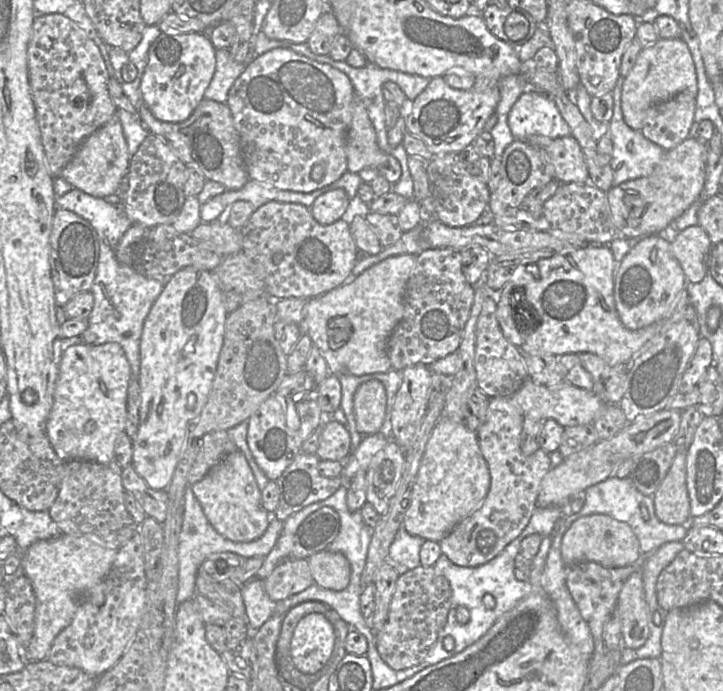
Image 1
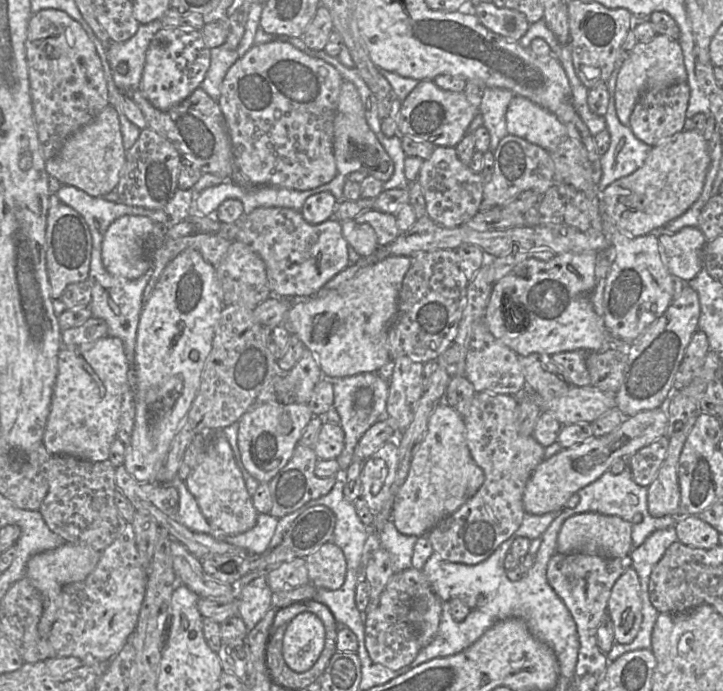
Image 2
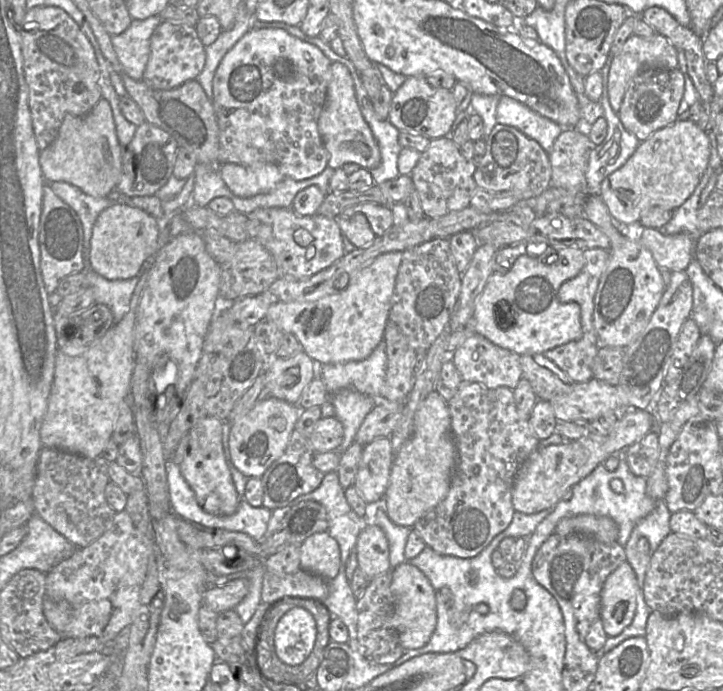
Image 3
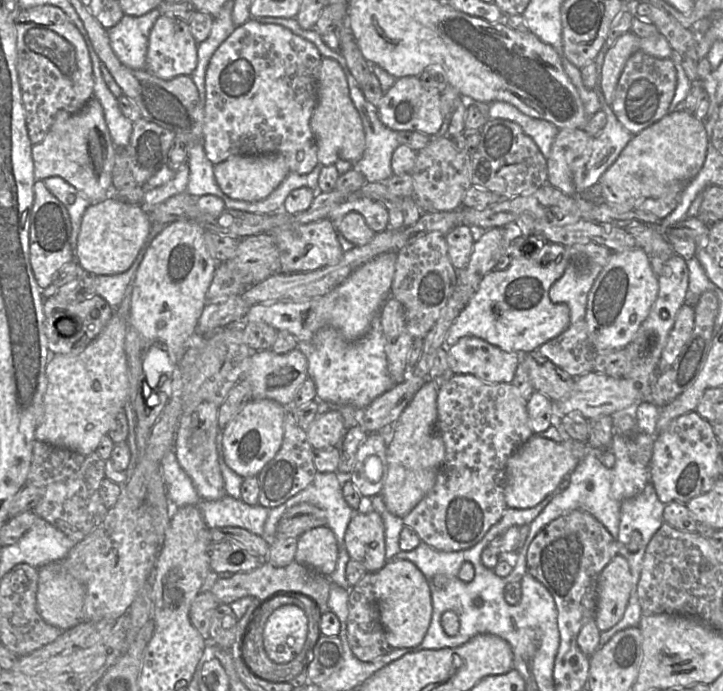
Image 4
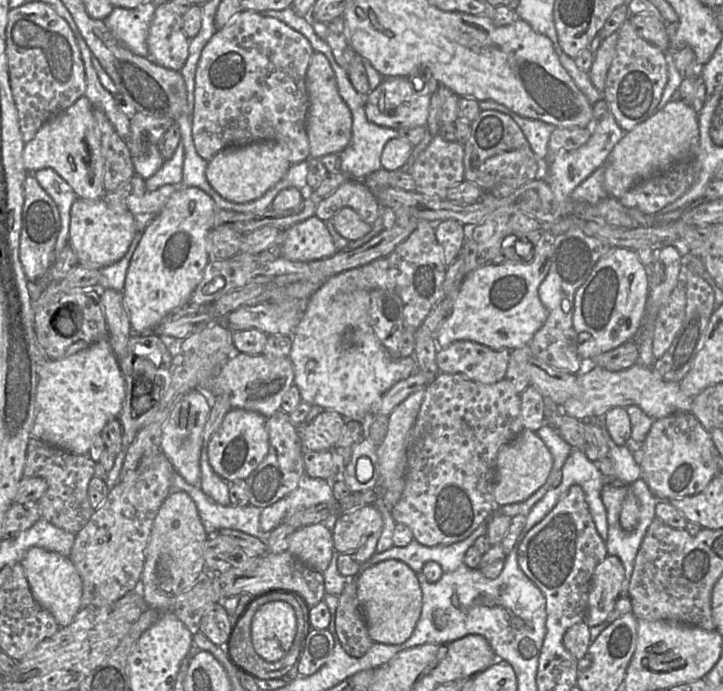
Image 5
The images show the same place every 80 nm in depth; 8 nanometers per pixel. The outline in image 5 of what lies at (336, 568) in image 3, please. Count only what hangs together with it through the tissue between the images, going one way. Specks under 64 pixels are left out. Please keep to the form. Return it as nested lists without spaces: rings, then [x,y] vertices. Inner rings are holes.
[[[330,522],[296,529],[290,537],[288,551],[302,562],[323,573],[328,568],[334,553]]]

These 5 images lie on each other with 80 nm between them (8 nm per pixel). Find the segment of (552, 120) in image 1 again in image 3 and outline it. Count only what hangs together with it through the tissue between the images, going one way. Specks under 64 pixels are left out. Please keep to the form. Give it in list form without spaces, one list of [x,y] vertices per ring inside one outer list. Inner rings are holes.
[[[501,96],[496,112],[500,124],[512,126],[535,140],[549,155],[562,126],[530,109],[525,104],[508,96]]]

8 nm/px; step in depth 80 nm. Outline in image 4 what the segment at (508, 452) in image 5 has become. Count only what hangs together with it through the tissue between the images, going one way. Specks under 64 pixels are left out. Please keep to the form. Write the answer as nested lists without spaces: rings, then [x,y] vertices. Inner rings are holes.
[[[533,434],[508,459],[504,498],[508,508],[528,509],[539,504],[547,494],[571,474],[592,449],[587,442],[568,440],[556,443]]]

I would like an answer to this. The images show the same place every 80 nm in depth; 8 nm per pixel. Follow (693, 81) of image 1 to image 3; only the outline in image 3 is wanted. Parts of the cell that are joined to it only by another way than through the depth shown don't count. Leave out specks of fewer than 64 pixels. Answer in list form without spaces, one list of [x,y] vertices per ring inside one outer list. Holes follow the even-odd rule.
[[[655,33],[652,37],[642,38],[632,34],[624,43],[621,51],[616,55],[609,69],[608,97],[611,108],[617,114],[632,79],[643,69],[670,70],[678,68],[678,50],[663,35]]]

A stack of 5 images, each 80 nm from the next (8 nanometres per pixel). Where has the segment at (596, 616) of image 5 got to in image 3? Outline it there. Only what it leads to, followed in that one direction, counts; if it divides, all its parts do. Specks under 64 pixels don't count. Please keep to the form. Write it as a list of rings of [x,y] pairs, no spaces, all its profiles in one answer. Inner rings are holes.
[[[626,561],[606,578],[601,593],[600,619],[609,637],[620,635],[633,621],[638,585]]]

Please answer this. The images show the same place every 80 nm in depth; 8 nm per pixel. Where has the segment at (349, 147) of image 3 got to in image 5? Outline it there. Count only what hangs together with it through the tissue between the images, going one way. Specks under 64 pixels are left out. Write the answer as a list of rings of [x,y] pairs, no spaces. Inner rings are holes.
[[[314,51],[306,73],[306,88],[309,97],[307,134],[310,157],[316,159],[331,153],[340,153],[351,142],[352,114],[339,94],[335,73],[329,60],[321,52]]]

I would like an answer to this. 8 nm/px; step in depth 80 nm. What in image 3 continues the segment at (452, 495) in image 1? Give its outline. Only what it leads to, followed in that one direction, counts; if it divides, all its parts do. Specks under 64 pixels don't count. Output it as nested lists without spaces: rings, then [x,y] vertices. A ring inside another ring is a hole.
[[[432,391],[414,414],[412,435],[394,453],[383,500],[385,512],[396,525],[412,528],[415,522],[447,495],[456,464],[456,444],[447,402]]]

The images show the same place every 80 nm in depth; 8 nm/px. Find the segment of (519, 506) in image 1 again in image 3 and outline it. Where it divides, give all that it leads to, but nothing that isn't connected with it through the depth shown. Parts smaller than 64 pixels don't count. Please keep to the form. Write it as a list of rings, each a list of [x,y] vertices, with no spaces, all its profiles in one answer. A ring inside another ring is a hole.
[[[463,380],[457,393],[447,405],[457,452],[449,490],[445,498],[418,519],[410,529],[439,554],[472,558],[485,549],[492,539],[511,523],[515,513],[512,489],[516,473],[541,443],[535,437],[528,420],[519,415],[513,391],[507,387],[490,389],[476,382]]]

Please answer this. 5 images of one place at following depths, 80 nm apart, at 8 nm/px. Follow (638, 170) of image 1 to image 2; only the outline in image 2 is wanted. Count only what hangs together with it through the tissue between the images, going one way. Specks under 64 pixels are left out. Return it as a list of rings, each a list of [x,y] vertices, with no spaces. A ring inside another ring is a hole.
[[[614,68],[607,81],[609,104],[604,119],[610,135],[610,146],[606,153],[600,156],[602,179],[598,183],[598,191],[602,192],[615,180],[626,177],[639,169],[651,152],[652,146],[639,140],[630,127],[619,120],[614,92],[619,68]]]

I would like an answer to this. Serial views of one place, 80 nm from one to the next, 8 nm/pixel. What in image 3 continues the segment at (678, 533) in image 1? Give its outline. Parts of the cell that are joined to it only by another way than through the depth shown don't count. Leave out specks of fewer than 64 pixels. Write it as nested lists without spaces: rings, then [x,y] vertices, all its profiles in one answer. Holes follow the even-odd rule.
[[[620,452],[615,454],[619,458],[619,465],[616,470],[608,471],[602,464],[597,466],[588,476],[582,479],[577,483],[572,489],[572,496],[569,500],[561,500],[555,505],[551,513],[547,515],[539,525],[544,522],[550,515],[553,516],[553,513],[557,510],[560,513],[567,513],[567,517],[572,517],[576,515],[596,515],[596,516],[606,516],[612,518],[619,527],[619,534],[617,538],[617,543],[622,547],[625,546],[628,541],[631,532],[636,525],[636,523],[643,517],[647,516],[655,507],[655,501],[652,500],[647,494],[647,478],[634,475],[629,468],[629,465],[625,458],[625,452]],[[613,480],[620,480],[623,484],[623,492],[617,493],[611,488],[611,482]]]

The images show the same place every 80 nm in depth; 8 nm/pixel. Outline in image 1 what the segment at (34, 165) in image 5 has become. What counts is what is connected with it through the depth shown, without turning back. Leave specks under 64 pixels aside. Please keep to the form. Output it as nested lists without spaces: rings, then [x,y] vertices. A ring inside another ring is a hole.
[[[115,115],[107,124],[86,138],[75,156],[63,169],[60,177],[74,188],[99,198],[114,194],[129,167],[129,151],[119,117]]]

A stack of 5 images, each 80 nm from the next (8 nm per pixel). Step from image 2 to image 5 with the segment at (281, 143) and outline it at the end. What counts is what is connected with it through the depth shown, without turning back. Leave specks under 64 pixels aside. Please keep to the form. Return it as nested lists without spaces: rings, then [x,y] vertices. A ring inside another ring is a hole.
[[[246,9],[232,16],[205,45],[196,68],[192,136],[197,153],[210,161],[229,146],[275,141],[288,146],[291,165],[308,161],[310,144],[306,124],[309,97],[306,73],[313,53],[314,49],[304,35],[276,18]]]

